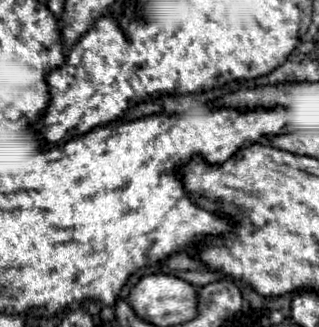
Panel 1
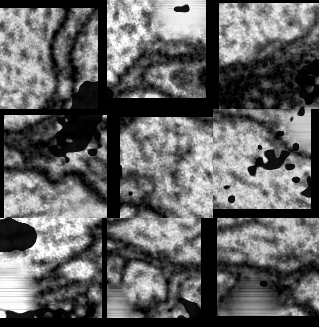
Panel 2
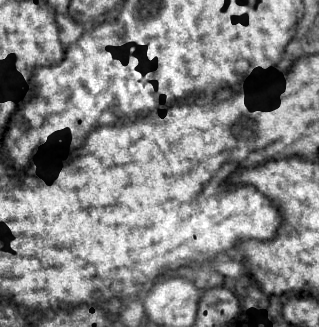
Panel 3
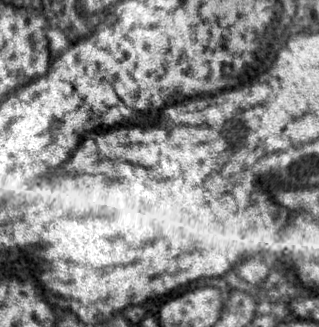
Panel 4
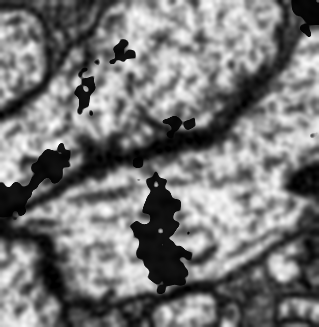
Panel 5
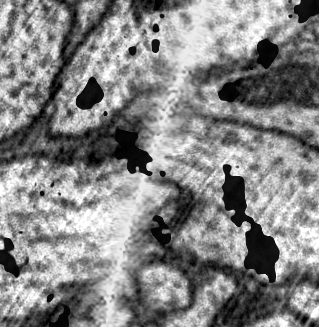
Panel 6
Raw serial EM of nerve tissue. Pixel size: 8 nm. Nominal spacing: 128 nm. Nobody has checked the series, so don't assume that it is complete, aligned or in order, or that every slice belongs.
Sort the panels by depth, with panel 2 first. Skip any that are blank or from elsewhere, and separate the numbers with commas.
2, 6, 1, 3, 4, 5

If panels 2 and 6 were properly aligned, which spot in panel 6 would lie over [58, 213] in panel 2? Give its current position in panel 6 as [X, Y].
[51, 216]

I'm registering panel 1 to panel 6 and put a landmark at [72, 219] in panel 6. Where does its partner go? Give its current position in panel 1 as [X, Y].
[78, 210]

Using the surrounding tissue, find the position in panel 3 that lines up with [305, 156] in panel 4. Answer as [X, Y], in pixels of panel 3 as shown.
[312, 155]

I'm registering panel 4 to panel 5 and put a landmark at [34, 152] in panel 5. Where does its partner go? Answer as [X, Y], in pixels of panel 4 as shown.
[20, 151]

